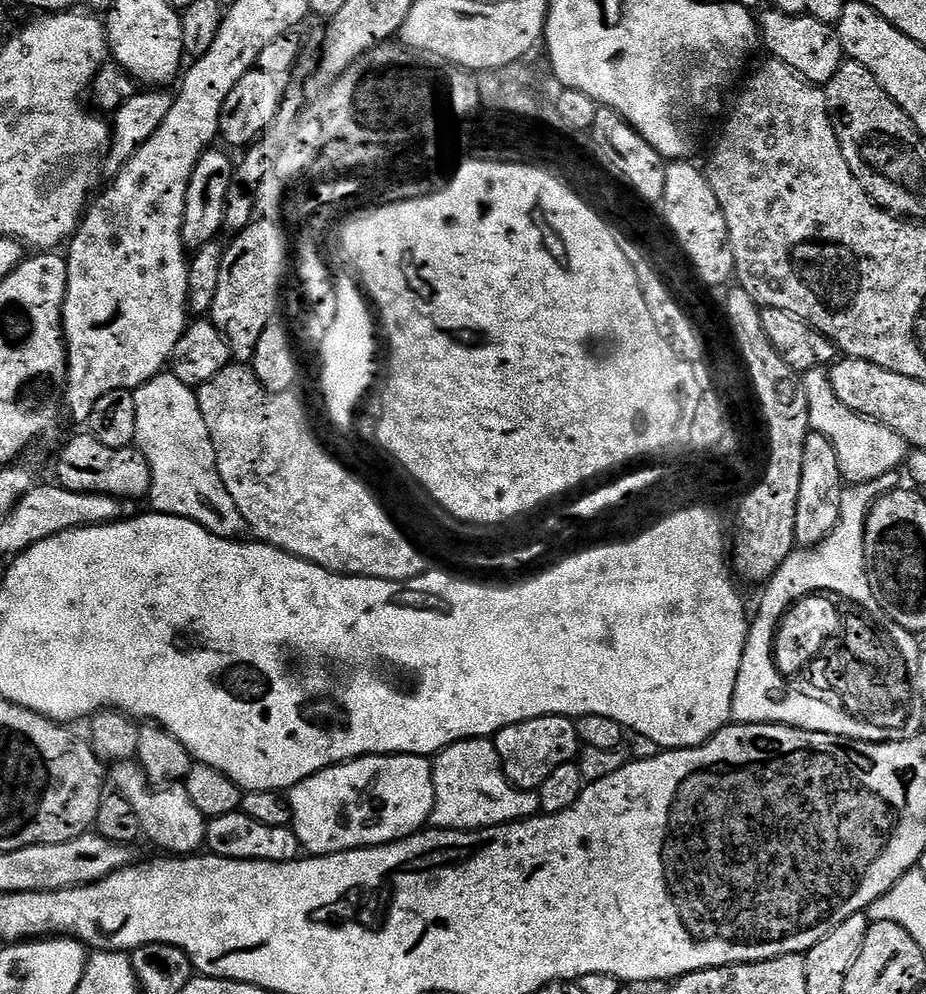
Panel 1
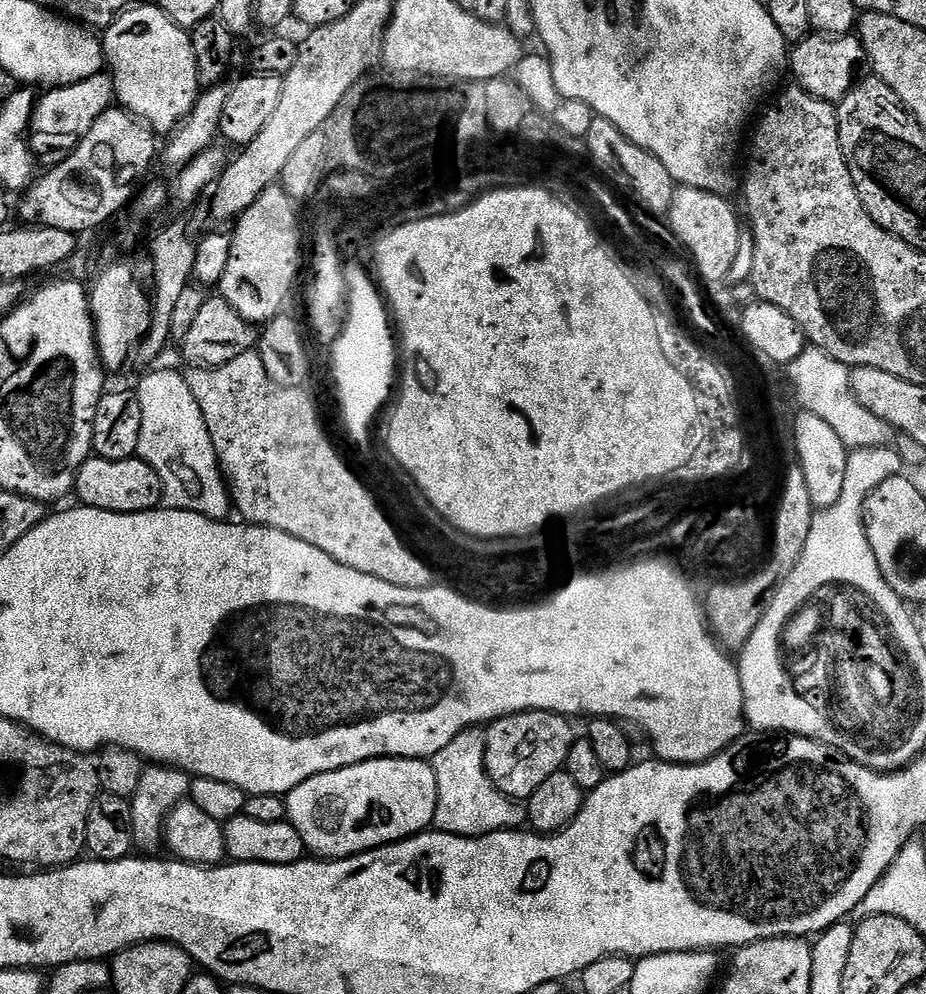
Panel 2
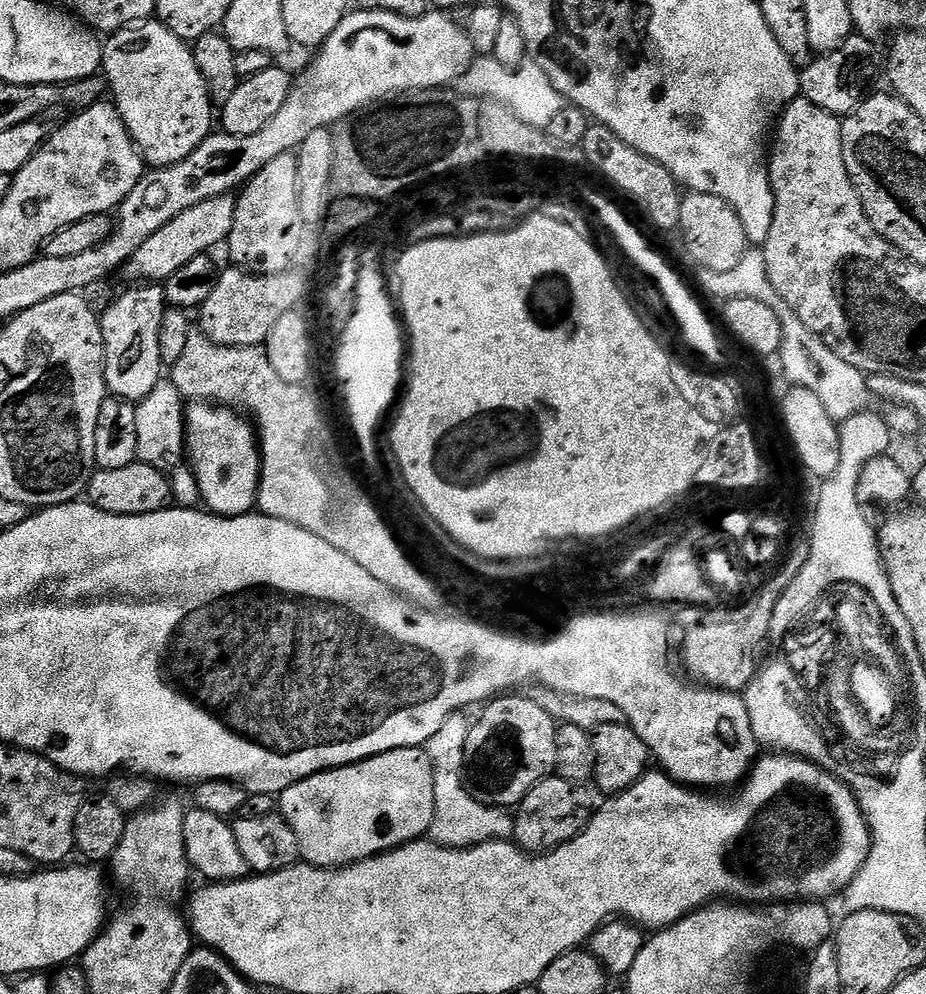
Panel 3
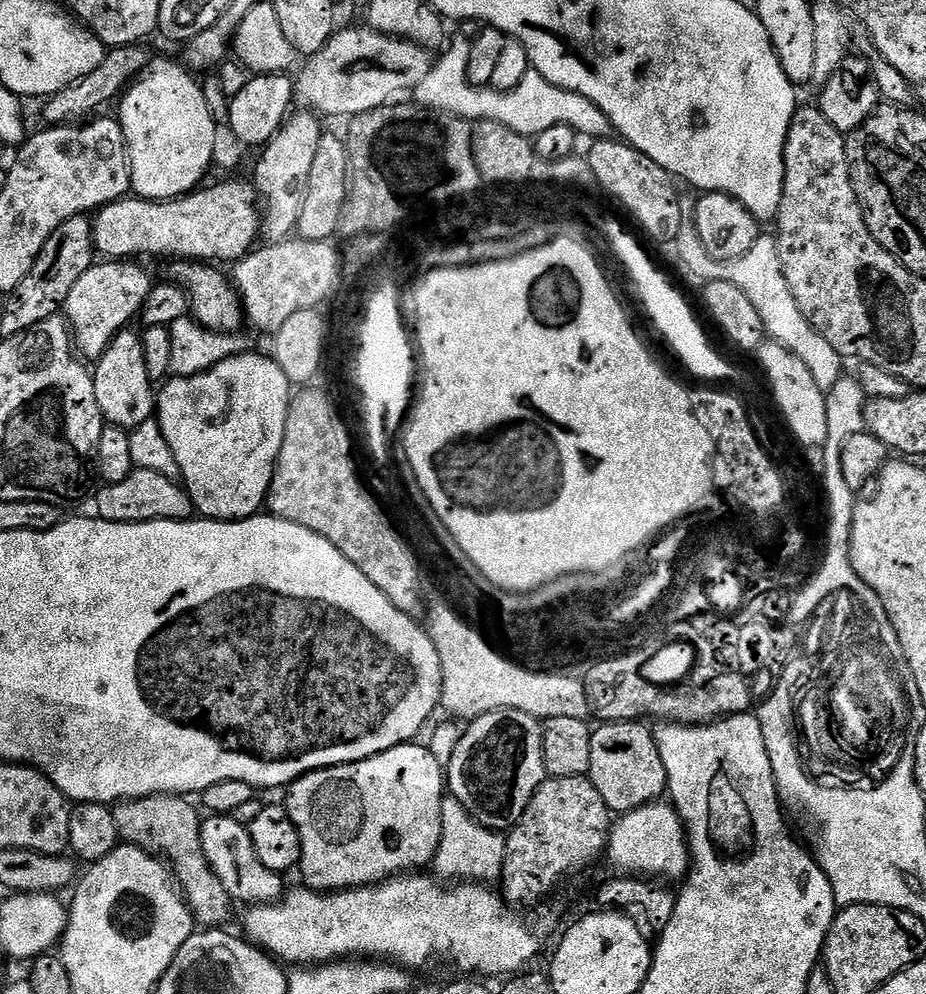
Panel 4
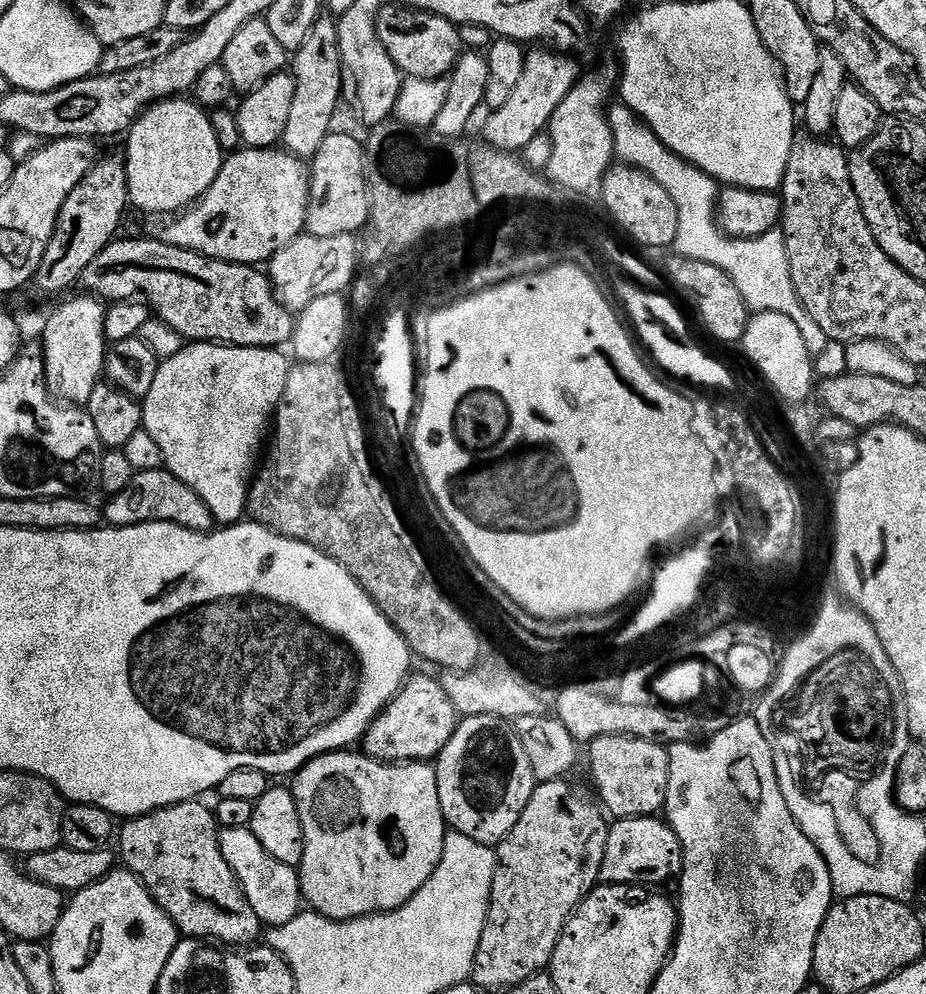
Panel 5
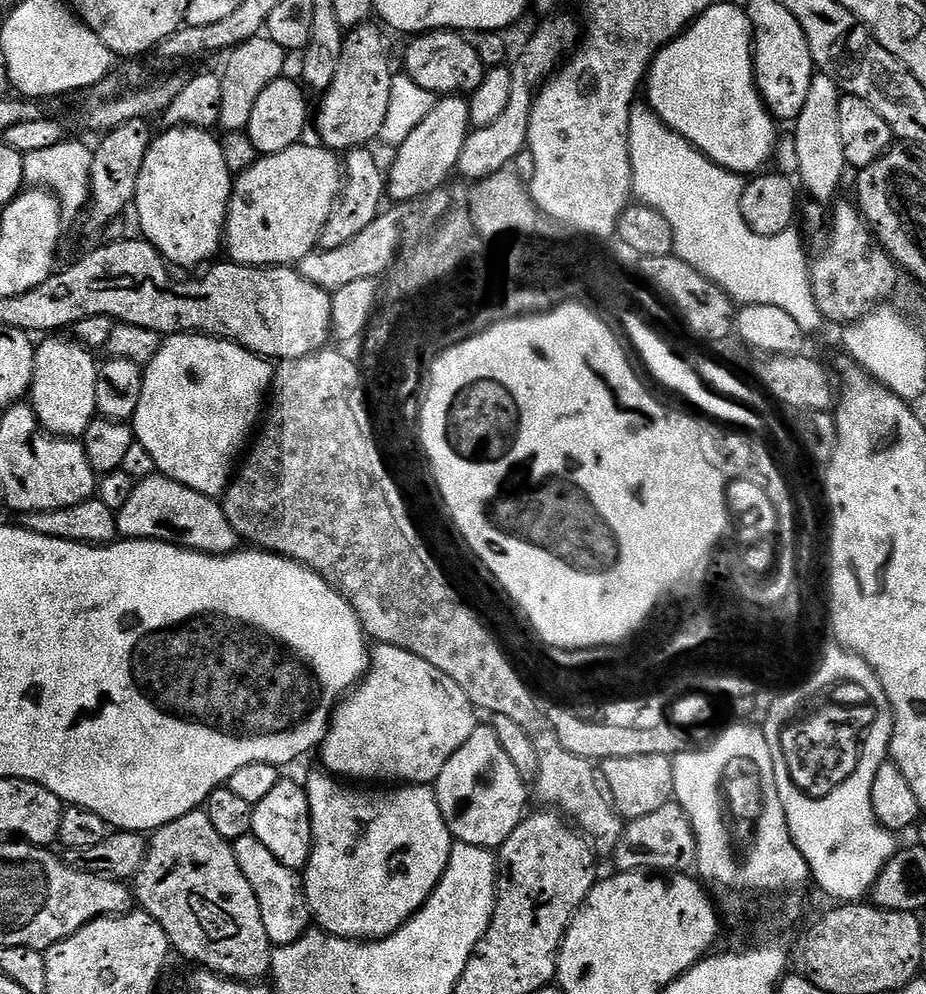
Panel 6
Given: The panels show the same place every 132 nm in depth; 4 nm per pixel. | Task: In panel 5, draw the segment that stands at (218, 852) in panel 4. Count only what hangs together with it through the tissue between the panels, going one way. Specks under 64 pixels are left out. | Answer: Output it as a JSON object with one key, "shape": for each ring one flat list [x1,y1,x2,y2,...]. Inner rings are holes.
{"shape":[[251,827,220,828,220,849,222,858,226,858,226,866,230,866,246,894,246,902,254,906,254,914,258,914,261,925,277,928,302,911,299,871,278,862,276,858,270,858,270,854,262,850,262,842,254,838]]}

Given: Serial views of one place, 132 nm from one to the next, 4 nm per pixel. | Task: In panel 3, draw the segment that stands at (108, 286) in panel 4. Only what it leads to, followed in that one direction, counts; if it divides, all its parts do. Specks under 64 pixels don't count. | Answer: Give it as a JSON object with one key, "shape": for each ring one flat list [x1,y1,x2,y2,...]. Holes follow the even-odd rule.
{"shape":[[235,195,219,196,206,202,198,202,198,206,190,206,190,210,182,210,178,218,166,222,158,234,146,238,142,246,128,260,126,272,129,272,136,282,165,282,176,271,181,270,188,262,199,256,211,253,227,241,230,230,234,226,236,213]]}

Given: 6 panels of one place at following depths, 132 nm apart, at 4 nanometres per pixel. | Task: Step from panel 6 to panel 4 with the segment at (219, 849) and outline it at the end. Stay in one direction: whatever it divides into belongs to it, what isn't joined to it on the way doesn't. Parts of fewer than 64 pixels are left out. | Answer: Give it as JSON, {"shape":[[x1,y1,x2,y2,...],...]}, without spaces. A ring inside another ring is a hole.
{"shape":[[161,794,144,796,141,800,125,800,112,808,114,826,118,826,121,841,133,844,163,858,170,865,170,871,178,885,178,891,184,897,184,903,192,911,193,921,208,930,216,930,232,916,234,901,232,896,218,882,218,874,206,862,206,854,202,850,202,834,200,826,202,816,196,813,191,799,180,794]]}

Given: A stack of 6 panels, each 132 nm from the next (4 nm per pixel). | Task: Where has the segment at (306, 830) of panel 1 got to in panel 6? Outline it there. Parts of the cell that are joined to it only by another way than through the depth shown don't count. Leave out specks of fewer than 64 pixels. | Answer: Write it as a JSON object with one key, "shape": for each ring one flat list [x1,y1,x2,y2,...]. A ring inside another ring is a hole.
{"shape":[[323,771,312,772,306,779,308,801,310,802,310,822,312,823,312,853,308,859,308,867,303,869,304,897,308,899,308,910,313,921,316,920,323,931,331,936,341,936,347,940,383,940,384,937,394,934,410,917,430,898,430,894,438,886,446,866,450,862,452,845,454,843,450,830,442,818,442,810,438,806,435,791,428,786,396,786,393,792,363,792,363,787,349,786,337,777]]}

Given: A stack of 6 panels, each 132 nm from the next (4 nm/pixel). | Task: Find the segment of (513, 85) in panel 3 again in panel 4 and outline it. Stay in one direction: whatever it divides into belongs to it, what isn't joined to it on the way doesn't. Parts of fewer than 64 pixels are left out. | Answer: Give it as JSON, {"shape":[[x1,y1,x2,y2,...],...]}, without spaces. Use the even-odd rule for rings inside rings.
{"shape":[[457,34,451,40,439,53,440,60,438,56,426,78,422,78,422,82,415,86,414,100,419,107,429,108,432,112,445,112,447,116,457,116,469,122,493,120,514,130,519,136,529,138,535,138,550,126,570,126,581,137,592,136,593,141,607,140,613,135,610,118,606,118,606,114,602,114,602,110,598,110,598,106,594,106,590,98,582,98,582,94,562,90,546,82,546,78,542,78,542,74,534,70,529,70,520,85,509,92,500,92,491,86,473,88,466,74,470,40]]}

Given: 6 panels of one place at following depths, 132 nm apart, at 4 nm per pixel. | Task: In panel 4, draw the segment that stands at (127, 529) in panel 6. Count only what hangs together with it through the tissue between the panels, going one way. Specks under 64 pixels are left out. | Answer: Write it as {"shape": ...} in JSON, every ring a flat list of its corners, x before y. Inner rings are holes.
{"shape":[[136,468,130,478,104,484,101,489,100,493,95,493,95,515,101,520,115,524,145,524,151,520,190,520,194,516,192,499,188,497,187,491,177,481,162,474,154,474,154,470]]}

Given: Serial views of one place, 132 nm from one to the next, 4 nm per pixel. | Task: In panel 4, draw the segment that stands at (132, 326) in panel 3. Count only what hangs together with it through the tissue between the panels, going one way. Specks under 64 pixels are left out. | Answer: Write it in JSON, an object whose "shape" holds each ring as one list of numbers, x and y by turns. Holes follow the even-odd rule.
{"shape":[[134,330,117,332,110,346,95,361,94,394,98,398,98,410,111,427,131,430,142,422,153,419,156,410,154,382,146,374,146,360,142,358,140,332]]}

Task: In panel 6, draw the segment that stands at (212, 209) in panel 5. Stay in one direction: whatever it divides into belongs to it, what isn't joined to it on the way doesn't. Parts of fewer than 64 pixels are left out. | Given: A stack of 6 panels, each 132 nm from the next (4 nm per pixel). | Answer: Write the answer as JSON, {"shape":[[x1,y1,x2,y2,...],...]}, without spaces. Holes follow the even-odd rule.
{"shape":[[301,142,278,154,261,155,250,170,239,173,232,186,228,203,228,221,224,223,223,247,228,248,227,259,250,268,296,266,302,258,317,251,322,226,330,218,344,187,344,166,341,157,319,143]]}

